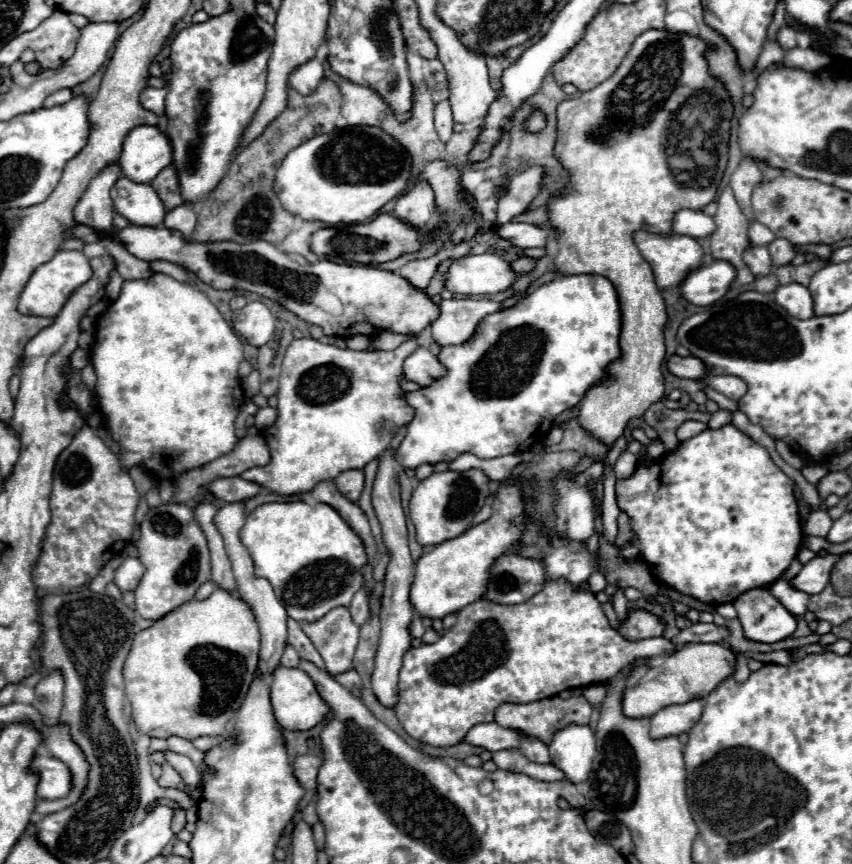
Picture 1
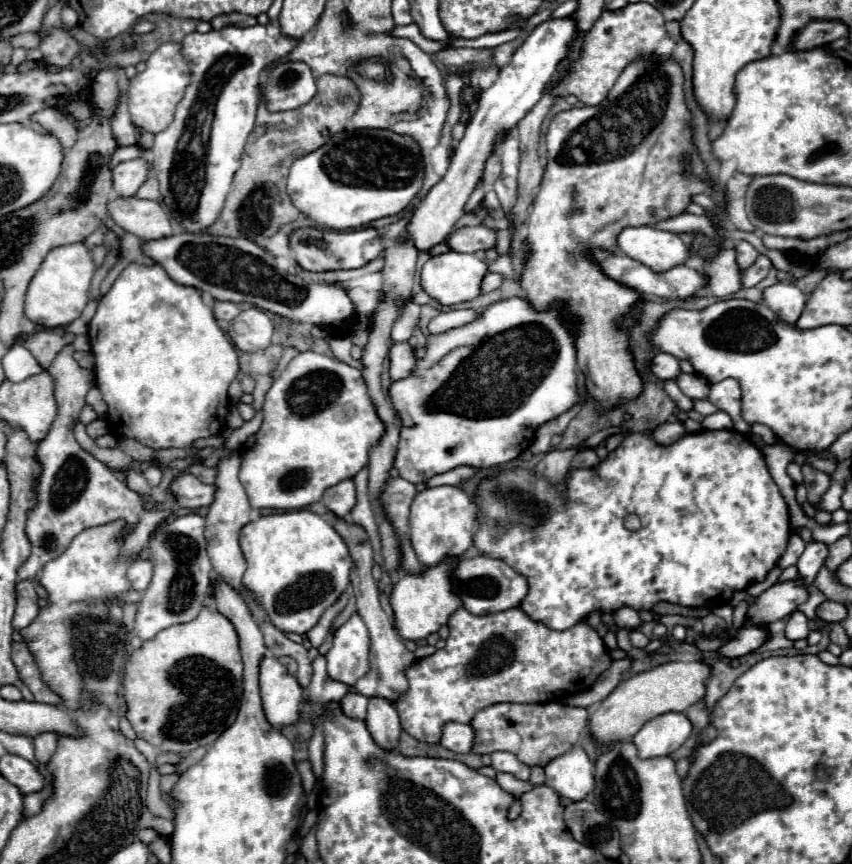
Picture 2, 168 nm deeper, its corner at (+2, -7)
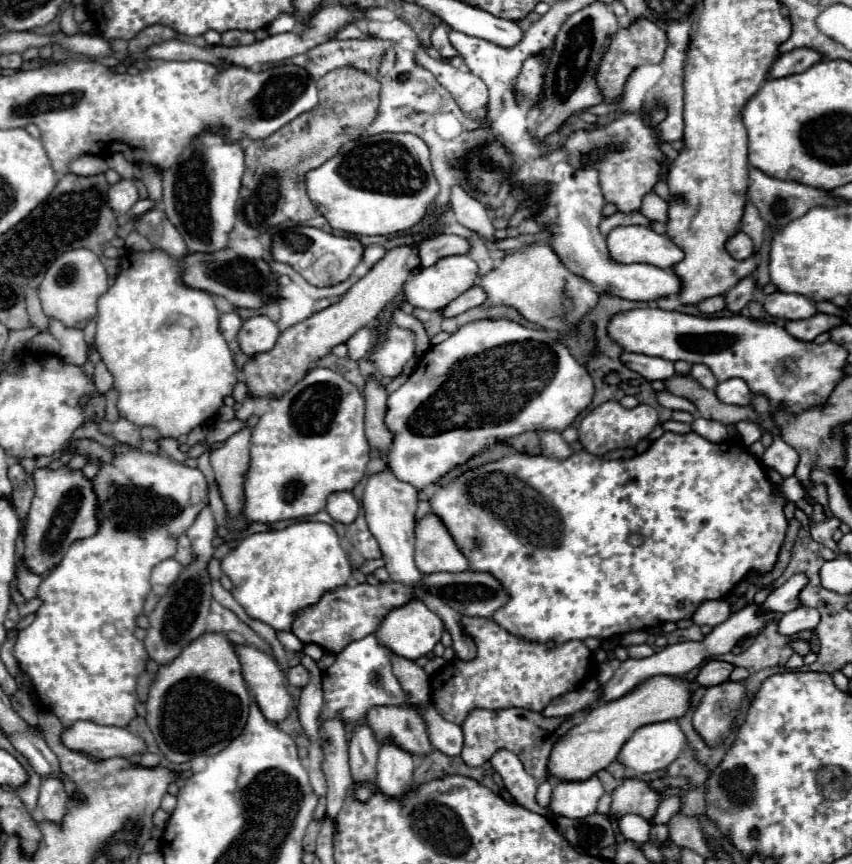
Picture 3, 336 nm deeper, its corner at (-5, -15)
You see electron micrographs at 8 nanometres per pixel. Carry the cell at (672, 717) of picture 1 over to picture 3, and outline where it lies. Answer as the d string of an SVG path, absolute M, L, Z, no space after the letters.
M663 721L639 727L623 745L619 761L637 775L655 773L673 763L685 749L685 733L677 721Z

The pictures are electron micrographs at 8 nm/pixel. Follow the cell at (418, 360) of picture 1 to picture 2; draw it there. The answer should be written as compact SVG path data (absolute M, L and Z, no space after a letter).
M392 343L390 351L388 351L388 359L390 359L390 377L392 381L396 379L404 379L406 375L410 375L414 363L416 363L416 357L414 357L414 351L408 343Z

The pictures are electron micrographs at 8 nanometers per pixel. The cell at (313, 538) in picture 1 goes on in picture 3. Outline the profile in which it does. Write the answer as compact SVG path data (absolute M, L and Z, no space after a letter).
M299 521L279 531L247 535L221 559L221 569L235 583L231 593L245 611L275 631L291 631L299 611L319 603L327 591L347 585L353 573L335 529L317 521Z

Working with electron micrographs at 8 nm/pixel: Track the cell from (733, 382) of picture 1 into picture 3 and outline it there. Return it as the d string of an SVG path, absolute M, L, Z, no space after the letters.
M729 379L729 381L723 381L715 387L717 391L717 397L723 401L723 403L751 403L753 395L747 387L747 383L743 379Z

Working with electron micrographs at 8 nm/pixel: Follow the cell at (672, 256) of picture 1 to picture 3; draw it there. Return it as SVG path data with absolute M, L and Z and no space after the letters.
M639 225L615 227L607 235L607 247L619 263L649 263L661 269L671 269L685 257L667 235Z

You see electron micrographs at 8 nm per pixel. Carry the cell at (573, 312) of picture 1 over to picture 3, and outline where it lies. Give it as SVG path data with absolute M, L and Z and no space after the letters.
M499 317L499 319L481 319L481 321L471 321L467 325L463 325L457 333L453 333L447 341L439 343L439 345L433 345L425 355L423 359L419 361L417 369L409 375L409 379L395 391L389 395L387 399L387 415L385 415L385 423L387 427L393 431L393 449L389 453L389 469L393 471L393 475L405 483L411 483L415 489L425 489L427 485L433 485L437 483L443 475L447 475L451 469L467 463L471 457L483 453L483 451L489 451L491 447L495 447L497 443L505 443L505 439L511 439L511 437L517 437L525 431L537 431L537 427L553 427L553 431L561 433L565 431L573 421L575 417L585 411L589 407L593 399L593 379L589 379L589 373L575 361L575 357L571 355L571 351L559 343L559 335L551 333L551 331L545 331L545 329L529 329L529 327L523 327L507 317Z

